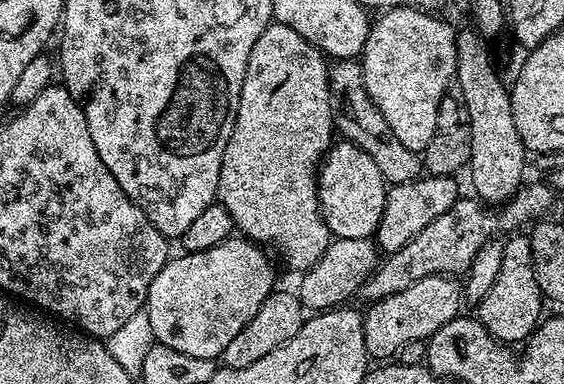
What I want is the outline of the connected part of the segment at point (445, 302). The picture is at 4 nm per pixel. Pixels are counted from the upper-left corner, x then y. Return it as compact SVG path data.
M426 276L421 282L413 282L405 290L397 290L397 294L389 294L389 298L381 298L370 305L371 309L363 312L363 333L365 334L365 350L368 357L379 362L392 359L394 352L407 348L410 344L426 342L430 336L445 322L460 315L458 279L449 276Z

